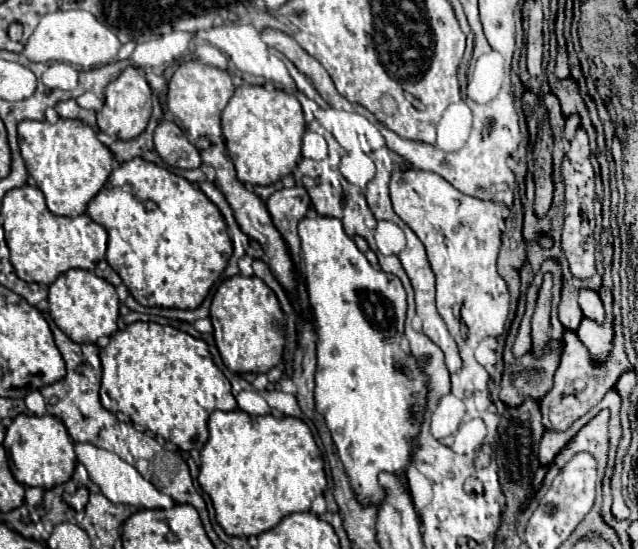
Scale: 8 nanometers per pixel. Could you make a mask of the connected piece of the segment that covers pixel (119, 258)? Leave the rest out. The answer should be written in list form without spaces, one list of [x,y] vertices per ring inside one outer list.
[[[132,159],[118,165],[100,193],[90,201],[86,213],[108,231],[106,261],[120,275],[132,297],[146,307],[196,309],[232,257],[232,241],[218,207],[184,177],[144,159]]]

